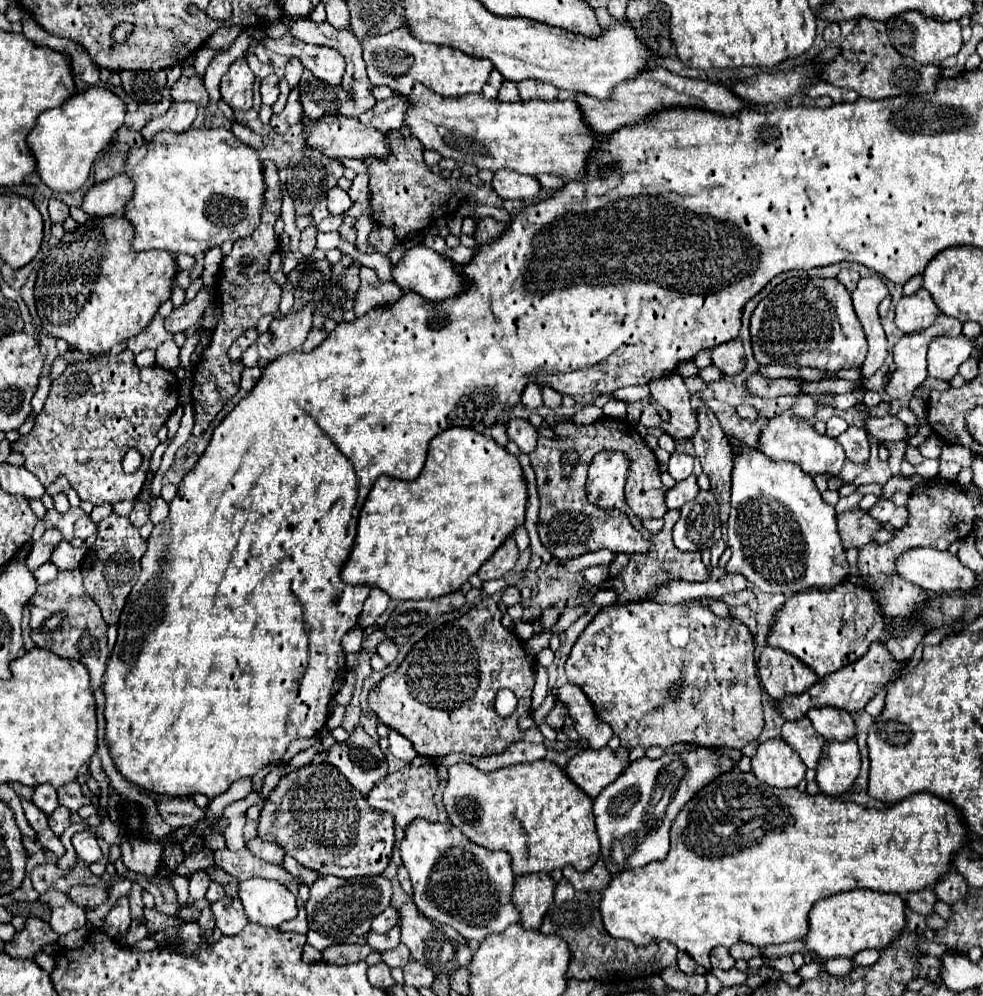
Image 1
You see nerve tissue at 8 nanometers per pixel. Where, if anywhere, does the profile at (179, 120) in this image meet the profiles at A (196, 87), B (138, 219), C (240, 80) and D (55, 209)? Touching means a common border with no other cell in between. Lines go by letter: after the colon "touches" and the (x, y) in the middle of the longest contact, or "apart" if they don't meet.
A: touches (187, 101)
B: touches (167, 130)
C: apart
D: apart

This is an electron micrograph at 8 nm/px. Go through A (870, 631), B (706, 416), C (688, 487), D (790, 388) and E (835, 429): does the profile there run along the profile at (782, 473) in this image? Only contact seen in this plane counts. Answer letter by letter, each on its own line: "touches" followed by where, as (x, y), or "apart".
A: touches (817, 588)
B: touches (730, 488)
C: apart
D: apart
E: apart

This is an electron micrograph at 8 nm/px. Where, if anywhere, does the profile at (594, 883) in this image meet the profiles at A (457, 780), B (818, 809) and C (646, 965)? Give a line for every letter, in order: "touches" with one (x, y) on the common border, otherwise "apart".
A: touches (580, 870)
B: touches (608, 884)
C: touches (573, 886)

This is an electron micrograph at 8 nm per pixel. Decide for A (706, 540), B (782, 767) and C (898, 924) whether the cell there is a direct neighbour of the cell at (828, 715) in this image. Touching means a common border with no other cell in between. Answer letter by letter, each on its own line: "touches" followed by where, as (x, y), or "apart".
A: apart
B: apart
C: apart

